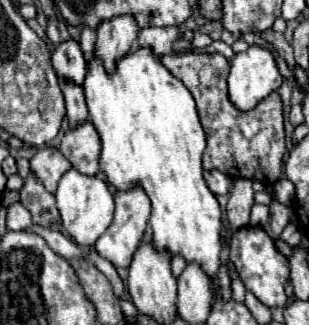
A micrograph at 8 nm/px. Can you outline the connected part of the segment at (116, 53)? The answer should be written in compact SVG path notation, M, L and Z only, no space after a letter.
M129 16L111 18L109 22L103 22L97 28L95 54L109 74L113 74L117 68L117 62L133 50L137 32L139 32L139 28L133 22L133 18L129 18Z

